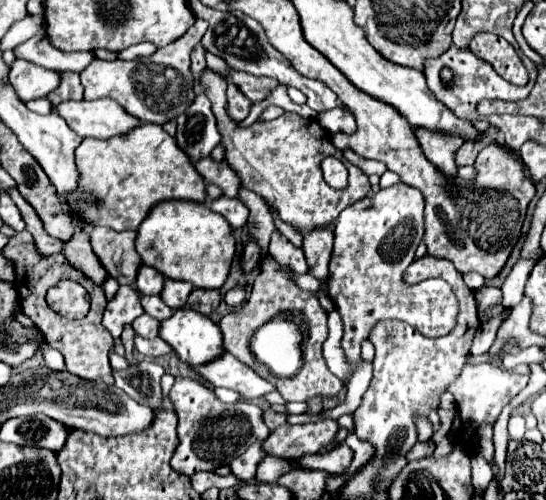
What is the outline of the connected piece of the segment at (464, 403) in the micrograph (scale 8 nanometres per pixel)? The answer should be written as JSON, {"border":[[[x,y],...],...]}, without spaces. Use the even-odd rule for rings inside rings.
{"border":[[[466,364],[462,368],[462,374],[458,376],[458,380],[452,382],[448,388],[448,392],[452,392],[452,396],[456,398],[458,414],[464,424],[462,428],[476,432],[484,424],[494,424],[498,414],[502,412],[502,408],[528,386],[528,380],[530,380],[530,374],[508,372],[508,370],[492,366],[492,364],[480,364],[480,366]]]}

